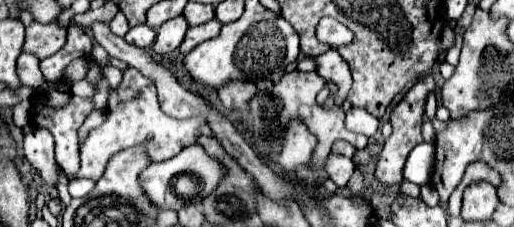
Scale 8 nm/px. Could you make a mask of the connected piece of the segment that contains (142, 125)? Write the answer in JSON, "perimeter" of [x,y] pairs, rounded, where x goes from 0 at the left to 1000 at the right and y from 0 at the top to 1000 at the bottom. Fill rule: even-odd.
{"perimeter":[[[245,300],[233,379],[214,388],[202,546],[173,581],[171,608],[163,617],[163,634],[156,652],[156,758],[152,758],[152,775],[191,793],[202,767],[210,705],[226,670],[268,643],[268,634],[284,634],[296,714],[327,705],[327,696],[342,687],[354,652],[381,634],[381,573],[385,573],[385,599],[397,581],[401,581],[401,599],[412,599],[397,511],[377,511],[366,529],[346,529],[346,520],[323,511],[307,467],[300,361],[284,335],[276,335],[268,308]]]}

